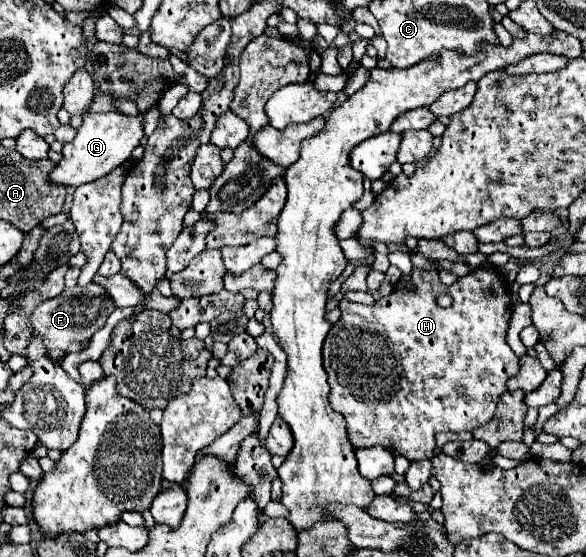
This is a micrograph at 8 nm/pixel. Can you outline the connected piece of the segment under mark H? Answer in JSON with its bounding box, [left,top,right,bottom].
[322,268,518,460]

